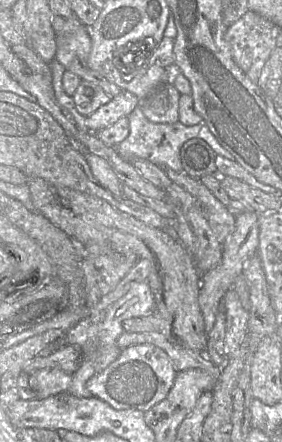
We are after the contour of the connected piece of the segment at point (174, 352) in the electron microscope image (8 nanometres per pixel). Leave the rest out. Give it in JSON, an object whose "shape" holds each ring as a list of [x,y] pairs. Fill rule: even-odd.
{"shape":[[[124,331],[117,339],[116,344],[121,350],[132,345],[154,345],[165,352],[176,372],[199,369],[208,373],[214,379],[214,383],[222,367],[210,361],[204,352],[196,352],[173,344],[158,333],[127,333]]]}

